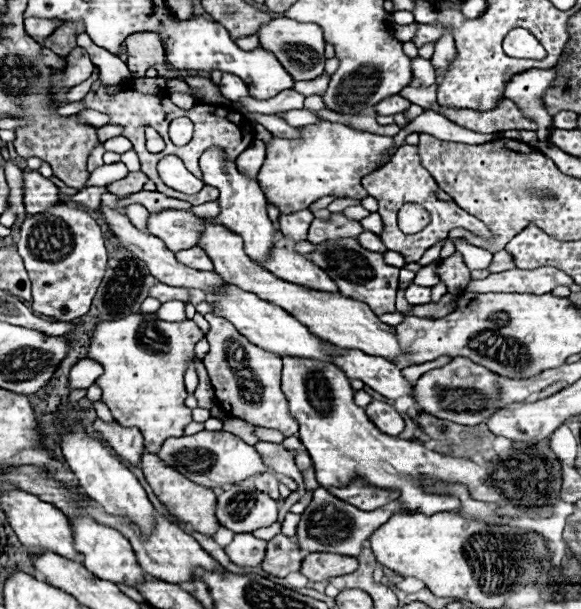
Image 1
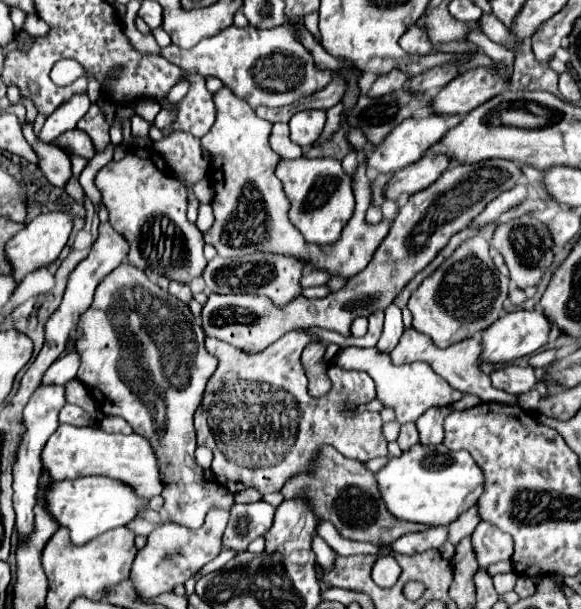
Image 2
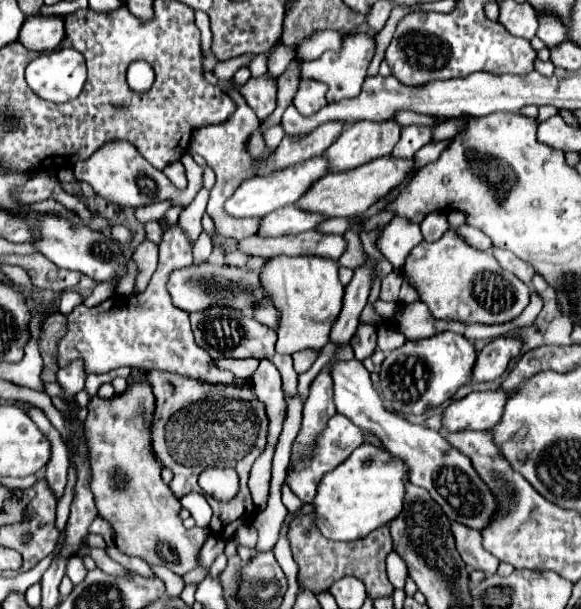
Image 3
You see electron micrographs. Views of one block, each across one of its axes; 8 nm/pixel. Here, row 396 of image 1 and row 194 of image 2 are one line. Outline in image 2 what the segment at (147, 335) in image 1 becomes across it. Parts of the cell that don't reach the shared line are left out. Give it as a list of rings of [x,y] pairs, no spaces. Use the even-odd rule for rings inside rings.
[[[134,146],[126,152],[126,156],[118,162],[108,162],[98,174],[96,174],[96,186],[102,194],[102,202],[110,212],[110,224],[112,228],[122,234],[128,244],[128,260],[132,266],[142,270],[156,270],[158,274],[168,276],[170,280],[176,280],[180,284],[190,284],[196,276],[200,276],[206,268],[206,258],[202,254],[204,248],[204,236],[196,228],[196,224],[188,222],[186,218],[186,188],[172,176],[170,168],[154,152],[150,146]]]

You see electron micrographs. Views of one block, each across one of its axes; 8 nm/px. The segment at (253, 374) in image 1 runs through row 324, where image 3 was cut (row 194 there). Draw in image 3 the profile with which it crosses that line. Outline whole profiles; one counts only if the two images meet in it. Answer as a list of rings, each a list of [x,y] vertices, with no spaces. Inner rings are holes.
[[[232,92],[228,94],[236,104],[236,112],[230,116],[230,120],[226,120],[224,124],[214,124],[214,126],[206,126],[206,128],[200,128],[198,132],[194,132],[192,136],[192,142],[190,142],[190,148],[200,154],[204,160],[206,160],[206,166],[210,166],[216,174],[216,184],[210,192],[210,200],[208,200],[208,214],[212,216],[214,220],[214,230],[216,234],[224,236],[224,238],[234,238],[234,240],[242,240],[242,238],[248,238],[248,236],[254,236],[260,228],[260,220],[262,218],[234,218],[230,216],[226,210],[224,210],[224,202],[234,194],[234,190],[238,188],[238,184],[242,184],[242,180],[248,180],[248,178],[254,178],[258,174],[262,174],[264,170],[264,162],[258,162],[256,158],[252,158],[248,152],[246,152],[246,140],[252,136],[254,130],[260,128],[260,122],[258,118],[254,116],[254,110],[246,104],[244,96],[238,94],[238,92]]]

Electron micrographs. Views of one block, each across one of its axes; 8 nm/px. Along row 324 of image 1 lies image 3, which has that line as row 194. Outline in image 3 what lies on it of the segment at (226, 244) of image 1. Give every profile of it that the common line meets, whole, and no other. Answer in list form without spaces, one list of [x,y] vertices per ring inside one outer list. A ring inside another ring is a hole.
[[[394,156],[376,158],[372,162],[362,164],[360,168],[352,168],[346,172],[330,172],[324,178],[320,178],[294,206],[308,210],[308,212],[320,212],[324,216],[356,216],[366,212],[372,204],[388,196],[392,190],[396,190],[410,174],[416,172],[414,158],[410,160],[398,160]]]

